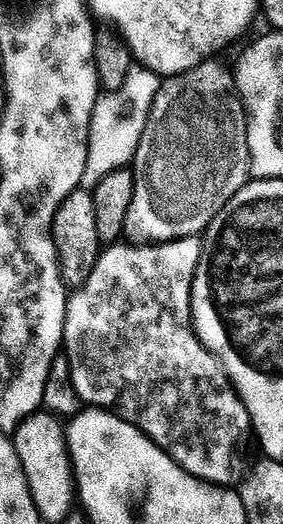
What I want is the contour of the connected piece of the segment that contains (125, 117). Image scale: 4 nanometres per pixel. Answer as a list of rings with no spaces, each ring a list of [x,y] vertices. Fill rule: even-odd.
[[[133,69],[117,91],[105,91],[95,105],[95,113],[89,130],[87,165],[81,178],[81,187],[92,189],[111,173],[128,168],[137,155],[149,114],[162,80],[154,71]]]

